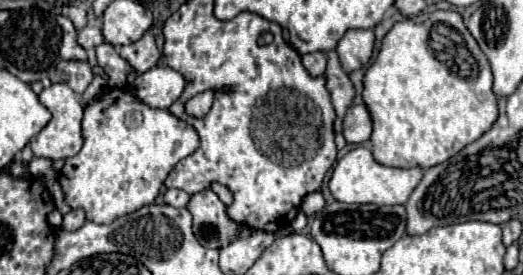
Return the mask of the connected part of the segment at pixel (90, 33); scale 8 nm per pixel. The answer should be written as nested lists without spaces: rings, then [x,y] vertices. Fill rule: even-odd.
[[[86,26],[78,32],[78,44],[86,50],[86,52],[92,52],[98,44],[104,42],[104,36],[100,32],[98,26]]]

